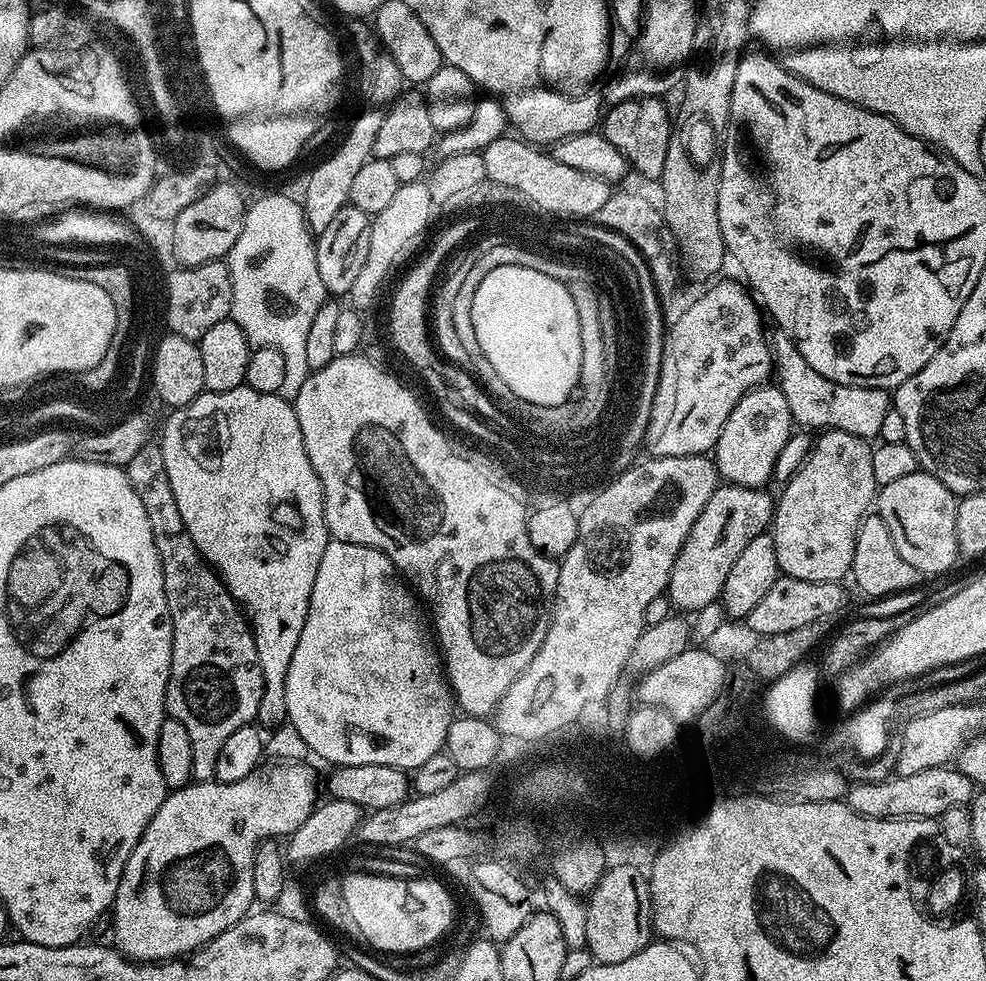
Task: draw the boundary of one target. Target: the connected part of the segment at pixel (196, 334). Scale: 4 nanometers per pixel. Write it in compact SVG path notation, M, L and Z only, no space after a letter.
M224 260L206 262L202 266L193 268L176 266L167 273L167 276L163 319L168 322L167 331L171 335L198 342L202 334L206 334L206 330L212 329L217 322L231 317L234 286L230 270Z

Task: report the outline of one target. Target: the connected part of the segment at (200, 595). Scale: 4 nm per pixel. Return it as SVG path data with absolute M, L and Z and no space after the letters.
M150 442L138 450L130 458L126 471L134 494L146 506L146 518L150 518L172 619L172 674L168 677L164 707L167 715L182 722L186 734L190 734L194 746L193 781L210 780L214 777L214 762L222 742L234 730L252 724L258 714L264 689L258 650L252 652L256 643L241 605L228 593L220 575L204 560L198 546L194 546L194 538L190 538L186 522L182 522L178 502L174 502L174 490L170 490L170 478L166 478L159 443Z

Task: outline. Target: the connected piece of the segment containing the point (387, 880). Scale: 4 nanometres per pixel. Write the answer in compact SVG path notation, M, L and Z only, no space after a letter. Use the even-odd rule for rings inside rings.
M352 872L341 883L343 897L362 934L365 945L373 944L380 954L423 953L435 940L444 936L444 931L451 929L452 896L436 880L403 880L400 876L375 876L372 872Z

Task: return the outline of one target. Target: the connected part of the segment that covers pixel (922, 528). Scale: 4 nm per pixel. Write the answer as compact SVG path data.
M923 470L906 474L906 478L898 478L879 489L878 514L886 522L886 530L890 530L894 546L898 546L898 554L925 577L940 576L958 561L956 502L957 497L949 488Z

